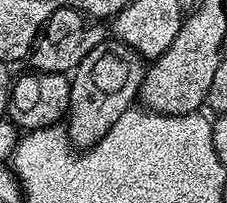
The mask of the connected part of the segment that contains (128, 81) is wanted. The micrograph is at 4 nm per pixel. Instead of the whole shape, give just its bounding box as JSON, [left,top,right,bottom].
[66,39,146,151]

